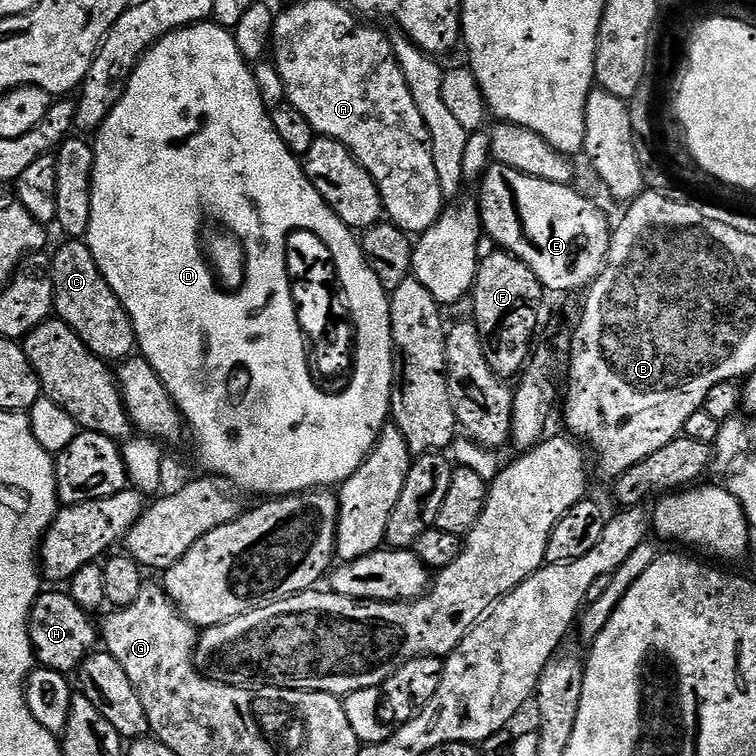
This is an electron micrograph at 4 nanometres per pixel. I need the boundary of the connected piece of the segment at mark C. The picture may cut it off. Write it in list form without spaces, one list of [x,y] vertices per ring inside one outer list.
[[[72,238],[64,244],[55,253],[50,256],[50,267],[52,269],[52,285],[54,286],[54,312],[82,342],[98,358],[106,362],[119,362],[126,359],[127,356],[133,355],[137,351],[136,331],[132,325],[132,319],[129,318],[128,312],[122,306],[118,294],[106,282],[102,270],[98,270],[98,262],[94,262],[94,254],[88,249],[87,243],[80,238]]]

